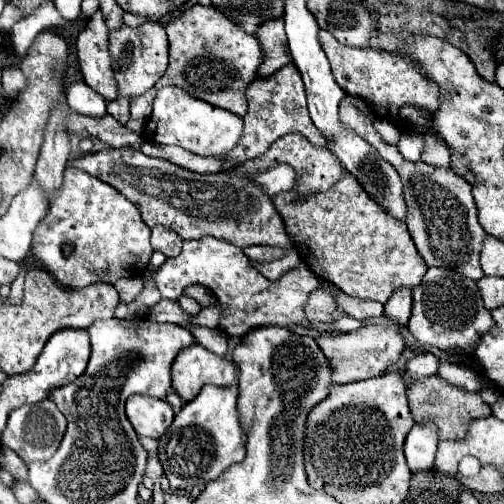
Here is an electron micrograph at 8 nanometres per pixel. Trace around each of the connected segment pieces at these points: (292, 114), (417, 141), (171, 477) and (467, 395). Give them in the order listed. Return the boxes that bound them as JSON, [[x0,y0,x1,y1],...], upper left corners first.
[[225,64,327,164],[397,132,423,162],[159,386,245,490],[407,374,491,440]]

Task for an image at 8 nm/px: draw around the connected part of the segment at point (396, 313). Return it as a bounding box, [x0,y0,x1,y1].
[385,288,413,326]

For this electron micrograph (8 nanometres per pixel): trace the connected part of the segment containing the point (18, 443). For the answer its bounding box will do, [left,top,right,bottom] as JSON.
[1,398,67,462]

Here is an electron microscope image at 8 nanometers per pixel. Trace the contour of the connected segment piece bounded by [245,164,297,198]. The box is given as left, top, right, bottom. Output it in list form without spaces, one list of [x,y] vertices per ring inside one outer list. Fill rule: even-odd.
[[[277,164],[263,172],[245,174],[245,176],[249,176],[257,186],[261,186],[269,198],[277,196],[279,192],[295,190],[295,184],[297,184],[297,172],[289,164]]]

